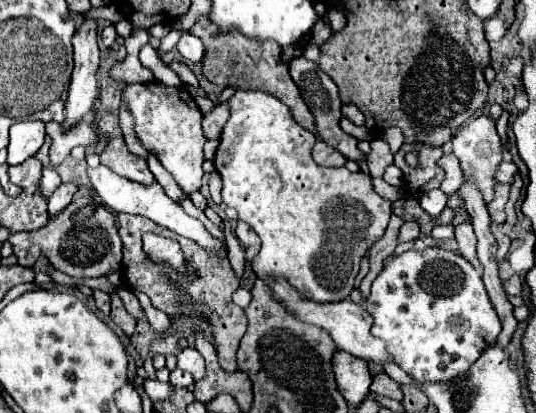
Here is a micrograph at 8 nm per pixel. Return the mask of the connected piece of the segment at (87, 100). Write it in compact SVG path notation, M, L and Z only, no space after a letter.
M84 18L82 26L76 30L74 38L74 72L70 82L70 94L66 102L66 122L64 126L74 126L84 114L92 112L94 100L98 98L100 84L96 78L98 70L98 22L94 18Z

